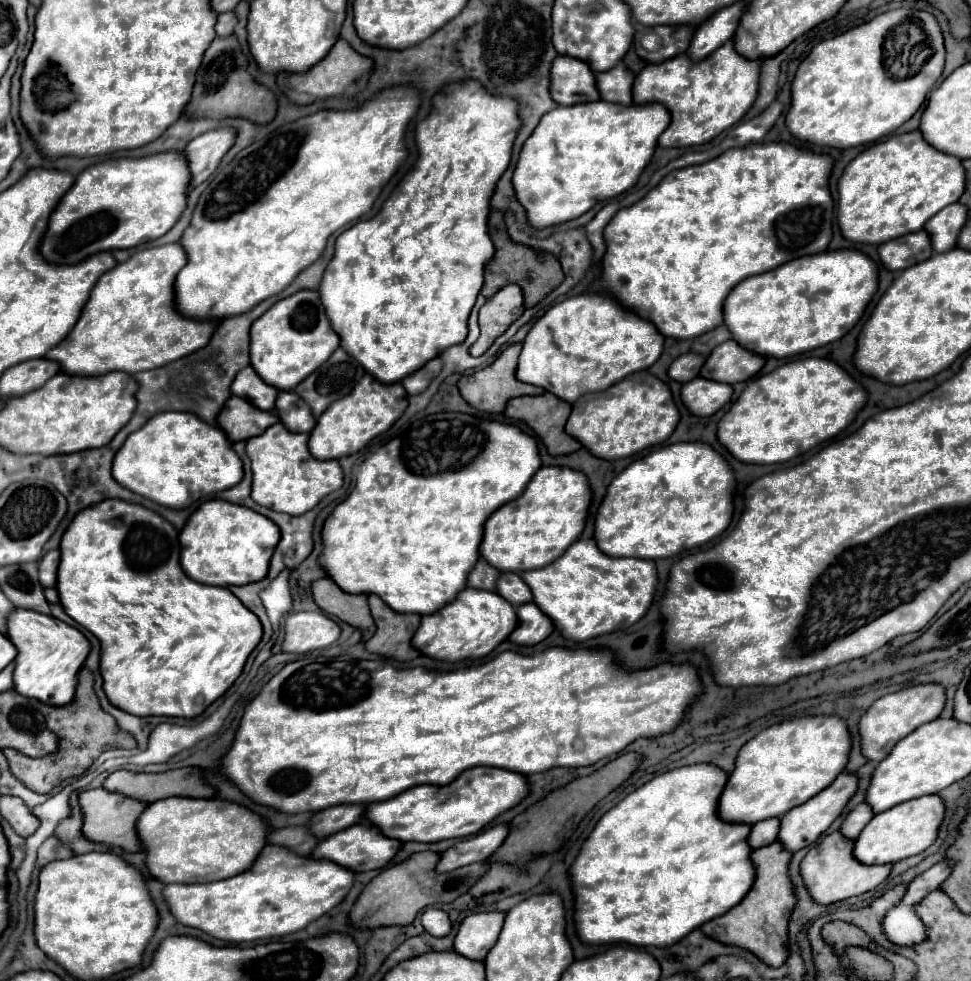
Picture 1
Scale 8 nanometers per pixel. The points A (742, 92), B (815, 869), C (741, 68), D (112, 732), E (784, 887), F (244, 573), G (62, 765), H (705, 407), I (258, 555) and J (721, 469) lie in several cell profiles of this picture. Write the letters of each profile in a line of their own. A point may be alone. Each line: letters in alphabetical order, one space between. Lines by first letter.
A C
B
D G
E
F I
H
J

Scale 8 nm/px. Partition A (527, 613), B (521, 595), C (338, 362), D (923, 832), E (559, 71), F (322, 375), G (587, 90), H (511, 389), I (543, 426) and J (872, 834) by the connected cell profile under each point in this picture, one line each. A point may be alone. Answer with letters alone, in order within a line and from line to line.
A
B
C F
D J
E G
H
I

